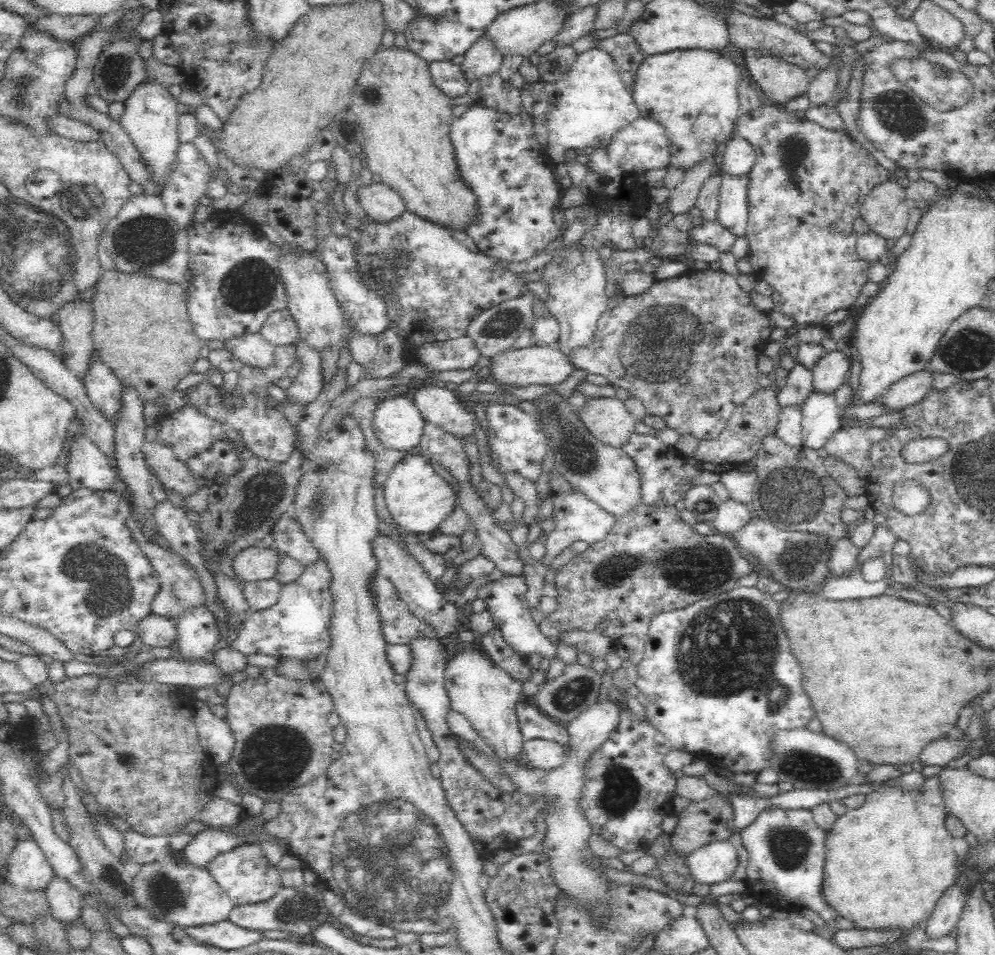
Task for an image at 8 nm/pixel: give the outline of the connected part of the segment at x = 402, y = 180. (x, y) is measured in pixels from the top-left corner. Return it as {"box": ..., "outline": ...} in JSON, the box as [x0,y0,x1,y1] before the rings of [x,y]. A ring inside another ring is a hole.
{"box":[350,47,482,235],"outline":[[[381,47],[378,54],[372,60],[366,60],[366,66],[362,68],[350,109],[358,116],[358,124],[362,127],[365,149],[363,164],[373,174],[379,174],[381,182],[391,186],[402,197],[406,210],[440,227],[450,228],[452,232],[456,230],[469,235],[469,228],[480,222],[482,214],[478,195],[462,176],[450,139],[449,126],[455,118],[452,115],[455,106],[452,99],[434,85],[429,64],[423,58],[407,48],[385,50]]]}

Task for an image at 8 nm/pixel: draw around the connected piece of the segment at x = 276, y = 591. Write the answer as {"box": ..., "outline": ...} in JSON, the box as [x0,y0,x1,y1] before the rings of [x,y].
{"box":[243,578,282,613],"outline":[[[272,578],[270,580],[245,581],[243,593],[250,613],[259,613],[273,607],[280,598],[282,583]]]}

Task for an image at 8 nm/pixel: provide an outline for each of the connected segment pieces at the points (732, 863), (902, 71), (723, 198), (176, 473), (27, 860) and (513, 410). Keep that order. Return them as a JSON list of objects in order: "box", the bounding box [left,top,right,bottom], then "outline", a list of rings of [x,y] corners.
[{"box":[687,839,738,884],"outline":[[[728,839],[718,840],[690,852],[687,865],[695,882],[718,884],[732,878],[738,866],[738,853]]]},{"box":[889,56,973,112],"outline":[[[918,56],[899,57],[890,62],[889,68],[898,82],[908,86],[926,104],[938,110],[938,112],[946,112],[960,108],[970,100],[973,94],[973,84],[962,72],[949,71],[948,79],[941,78],[934,72],[934,70],[940,70],[940,66],[935,66],[928,60],[918,58]]]},{"box":[717,173,749,236],"outline":[[[749,173],[721,174],[717,220],[736,236],[743,236],[746,232],[749,180]]]},{"box":[142,441,195,496],"outline":[[[144,441],[142,453],[148,472],[158,478],[164,489],[182,496],[195,494],[194,478],[169,446],[164,446],[158,441]]]},{"box":[7,839,55,891],"outline":[[[33,839],[19,840],[8,859],[7,882],[26,891],[44,891],[55,872]]]},{"box":[484,403,548,483],"outline":[[[490,403],[484,409],[489,429],[486,433],[489,462],[502,473],[514,472],[532,483],[539,480],[548,447],[546,435],[536,419],[518,405]]]}]

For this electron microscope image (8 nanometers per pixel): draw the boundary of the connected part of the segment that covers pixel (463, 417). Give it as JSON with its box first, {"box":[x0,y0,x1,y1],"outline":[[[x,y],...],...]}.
{"box":[413,384,476,440],"outline":[[[444,384],[424,385],[413,395],[416,408],[422,418],[442,431],[454,435],[454,438],[464,440],[474,436],[476,424],[466,403],[460,402]]]}

